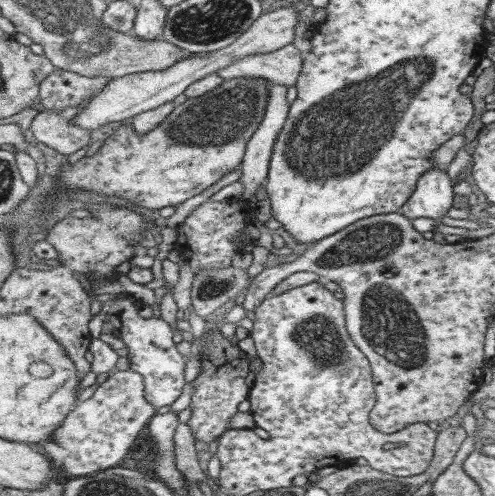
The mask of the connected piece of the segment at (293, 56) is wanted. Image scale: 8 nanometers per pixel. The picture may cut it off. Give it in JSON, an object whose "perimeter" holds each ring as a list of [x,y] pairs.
{"perimeter":[[[293,44],[283,46],[272,52],[246,56],[232,62],[226,68],[220,68],[215,74],[224,80],[247,77],[266,81],[268,85],[294,87],[301,71],[302,58]]]}

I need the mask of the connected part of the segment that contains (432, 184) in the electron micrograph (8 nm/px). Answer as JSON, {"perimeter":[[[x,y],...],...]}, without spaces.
{"perimeter":[[[446,167],[434,168],[422,174],[416,182],[416,190],[412,192],[406,204],[401,206],[399,214],[410,220],[440,220],[447,216],[448,210],[453,206],[452,187]]]}

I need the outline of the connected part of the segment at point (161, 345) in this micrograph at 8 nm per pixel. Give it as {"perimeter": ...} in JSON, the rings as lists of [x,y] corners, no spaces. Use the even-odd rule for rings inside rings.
{"perimeter":[[[125,293],[102,303],[101,307],[100,312],[90,319],[89,329],[92,338],[98,338],[101,334],[102,324],[110,322],[115,328],[114,335],[128,347],[129,368],[144,377],[146,400],[157,409],[161,406],[171,405],[182,394],[182,388],[186,383],[184,379],[186,368],[184,360],[186,358],[178,352],[179,344],[173,340],[173,330],[170,324],[160,317],[147,319],[138,315],[141,307],[140,301]]]}

